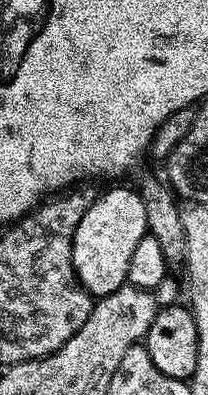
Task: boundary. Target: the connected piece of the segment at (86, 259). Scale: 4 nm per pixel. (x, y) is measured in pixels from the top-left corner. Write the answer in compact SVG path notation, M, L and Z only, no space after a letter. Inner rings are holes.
M113 188L102 196L98 195L75 230L73 265L77 271L78 283L94 298L122 288L129 279L127 266L131 266L131 254L135 254L135 246L139 246L148 232L147 206L140 191Z

